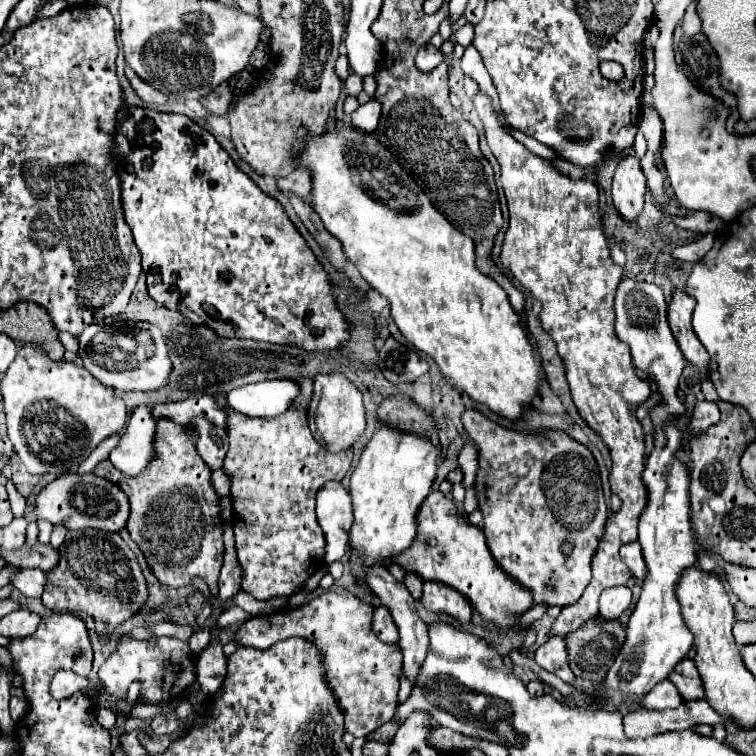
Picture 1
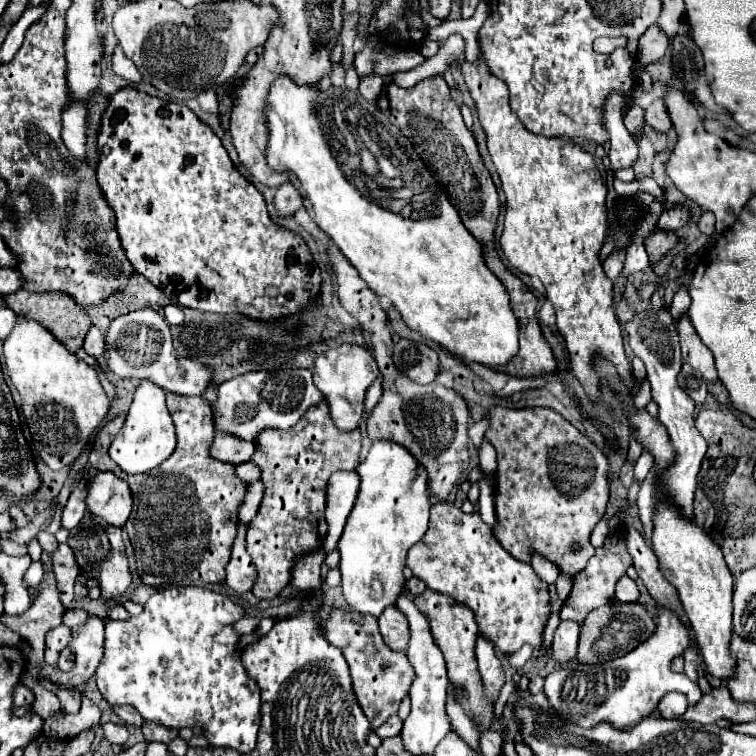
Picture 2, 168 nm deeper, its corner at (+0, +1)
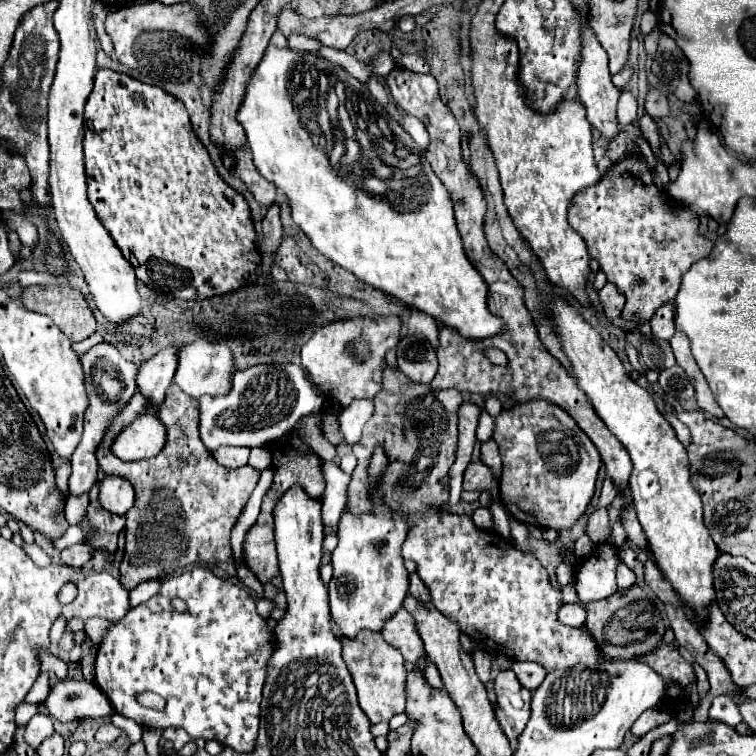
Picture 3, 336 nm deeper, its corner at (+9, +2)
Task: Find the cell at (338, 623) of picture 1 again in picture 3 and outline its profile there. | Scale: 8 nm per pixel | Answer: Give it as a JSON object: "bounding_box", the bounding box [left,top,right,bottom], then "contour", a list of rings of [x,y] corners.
{"bounding_box":[343,630,407,724],"contour":[[[361,630],[355,638],[343,636],[343,660],[353,676],[359,706],[367,714],[371,724],[391,720],[395,714],[401,714],[405,710],[405,680],[407,680],[405,660],[395,648],[387,646],[379,634]]]}

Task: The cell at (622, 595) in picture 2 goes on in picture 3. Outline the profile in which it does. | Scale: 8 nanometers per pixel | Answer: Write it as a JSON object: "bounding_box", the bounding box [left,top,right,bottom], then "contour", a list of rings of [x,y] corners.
{"bounding_box":[617,564,635,590],"contour":[[[619,564],[617,566],[617,586],[619,586],[619,590],[627,590],[633,584],[635,584],[633,570],[629,570],[625,564]]]}

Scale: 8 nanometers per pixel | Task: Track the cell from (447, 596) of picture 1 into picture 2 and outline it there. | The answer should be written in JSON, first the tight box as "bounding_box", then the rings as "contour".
{"bounding_box":[414,591,496,733],"contour":[[[424,591],[422,595],[416,595],[414,605],[428,619],[432,637],[434,637],[436,645],[442,649],[442,653],[446,657],[450,683],[454,687],[460,687],[466,693],[468,709],[474,717],[474,723],[476,723],[478,731],[480,733],[492,731],[492,721],[494,721],[496,713],[494,713],[494,703],[484,695],[484,687],[482,687],[482,679],[480,679],[478,663],[476,663],[476,655],[474,655],[474,643],[476,643],[476,637],[478,637],[478,627],[476,627],[476,621],[474,621],[474,613],[468,607],[458,605],[450,597],[446,597],[442,593],[436,593],[436,591]]]}

